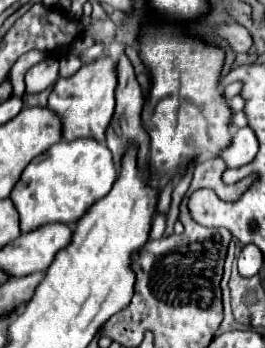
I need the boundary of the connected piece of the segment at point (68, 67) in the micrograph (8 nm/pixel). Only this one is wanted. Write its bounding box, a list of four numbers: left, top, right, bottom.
[60,55,82,77]

